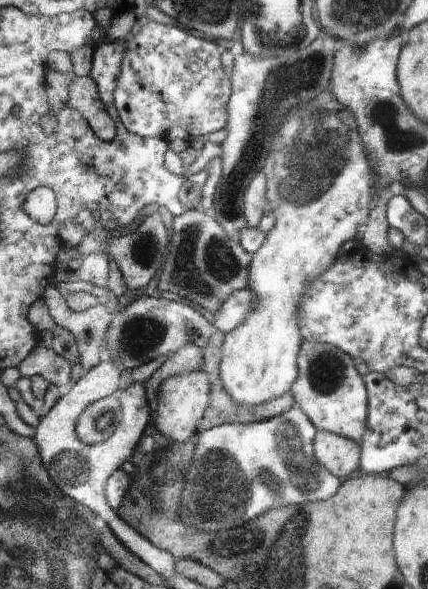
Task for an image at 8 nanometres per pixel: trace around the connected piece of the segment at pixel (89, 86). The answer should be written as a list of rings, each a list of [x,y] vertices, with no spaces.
[[[75,76],[71,81],[67,106],[84,114],[94,132],[102,139],[110,141],[116,135],[116,124],[102,101],[96,81],[90,76]]]

